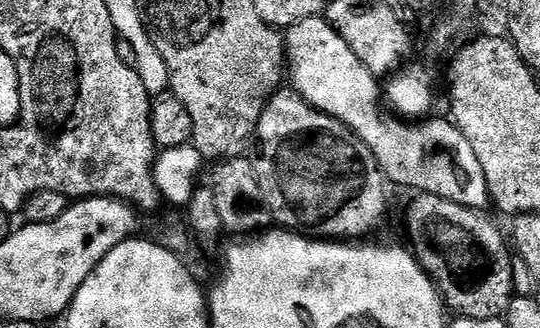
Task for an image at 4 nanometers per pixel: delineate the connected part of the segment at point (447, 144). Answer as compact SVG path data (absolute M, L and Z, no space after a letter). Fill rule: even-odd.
M325 17L304 19L288 28L284 37L292 87L305 103L343 122L362 138L391 185L412 188L421 195L446 198L456 205L477 210L485 209L483 207L491 203L482 166L456 124L445 117L408 123L382 113L384 104L379 79L359 61L354 50L346 45Z

